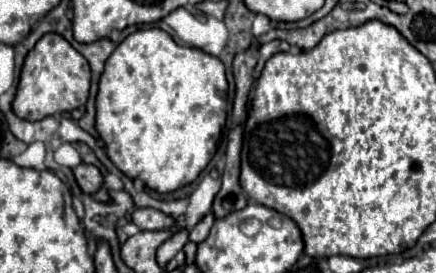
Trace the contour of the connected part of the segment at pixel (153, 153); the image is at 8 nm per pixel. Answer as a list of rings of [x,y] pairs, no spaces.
[[[157,27],[127,35],[105,61],[97,93],[95,127],[107,145],[109,159],[127,177],[141,179],[159,193],[169,193],[195,181],[217,151],[217,141],[227,121],[227,87],[225,65],[217,57],[195,47],[181,47]]]

